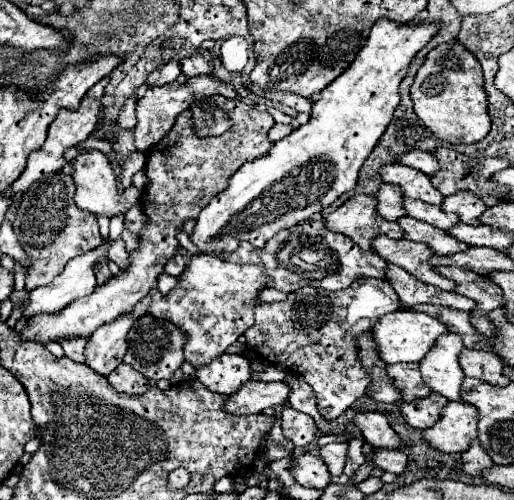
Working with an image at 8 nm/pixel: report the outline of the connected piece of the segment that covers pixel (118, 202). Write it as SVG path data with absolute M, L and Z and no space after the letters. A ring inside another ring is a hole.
M98 150L84 152L74 160L72 166L74 166L72 178L76 182L74 200L76 200L78 208L82 208L94 216L114 218L118 214L126 214L134 204L140 202L140 190L136 190L136 188L128 188L124 192L118 190L118 180L116 180L116 174L112 170L112 164L108 162L108 158L102 152L98 152Z

